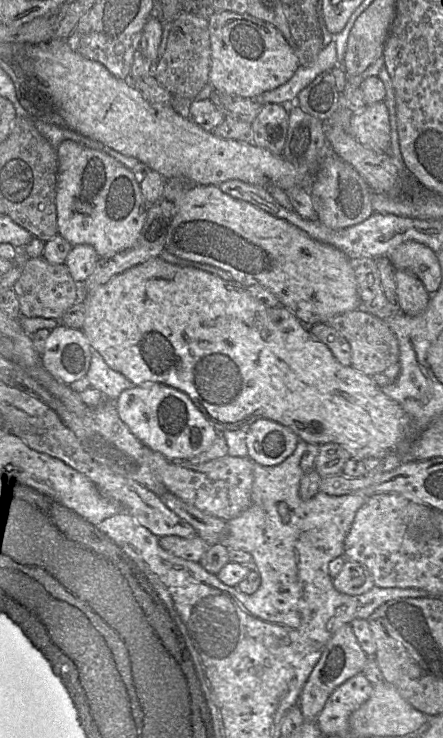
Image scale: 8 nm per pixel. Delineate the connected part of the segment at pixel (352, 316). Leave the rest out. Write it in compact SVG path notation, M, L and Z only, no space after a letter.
M354 310L330 318L325 324L337 330L351 346L351 367L369 377L382 374L388 367L398 364L398 341L383 319L371 313Z

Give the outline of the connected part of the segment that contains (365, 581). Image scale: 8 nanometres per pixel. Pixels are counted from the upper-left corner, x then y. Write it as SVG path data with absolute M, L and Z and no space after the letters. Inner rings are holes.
M347 561L333 579L334 588L346 595L361 595L374 587L371 574L361 564Z

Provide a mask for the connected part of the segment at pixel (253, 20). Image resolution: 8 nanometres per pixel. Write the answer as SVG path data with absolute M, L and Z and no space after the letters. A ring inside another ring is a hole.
M221 11L208 18L211 42L209 84L214 90L243 98L259 99L261 94L286 83L300 66L293 49L282 33L271 23L249 13Z

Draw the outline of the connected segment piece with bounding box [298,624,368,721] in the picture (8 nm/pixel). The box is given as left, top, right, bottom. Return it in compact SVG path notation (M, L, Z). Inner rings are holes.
M350 624L341 626L325 645L322 655L311 671L298 698L304 720L314 721L331 693L351 677L363 673L368 656L360 647Z

